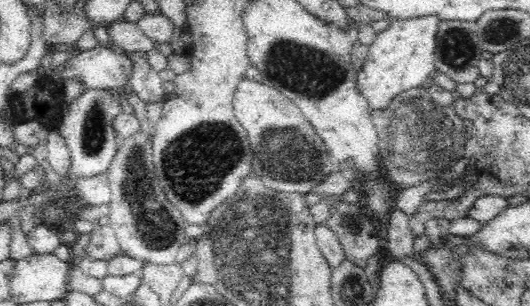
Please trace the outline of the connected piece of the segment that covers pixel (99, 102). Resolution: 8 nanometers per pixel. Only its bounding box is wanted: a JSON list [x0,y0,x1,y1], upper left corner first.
[60,89,125,184]

